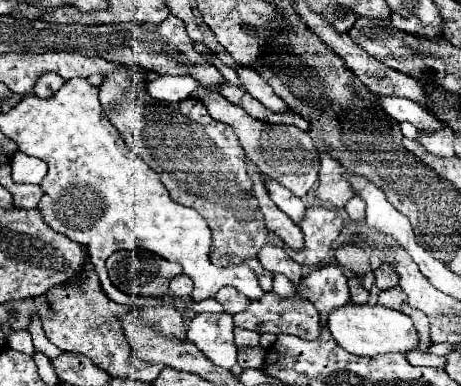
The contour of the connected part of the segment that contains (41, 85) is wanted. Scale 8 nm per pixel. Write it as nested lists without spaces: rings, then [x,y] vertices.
[[[45,73],[45,75],[41,75],[41,77],[37,79],[37,83],[35,83],[35,87],[33,87],[33,93],[39,95],[39,97],[49,97],[49,95],[53,95],[63,83],[65,83],[65,79],[59,77],[57,73]]]

